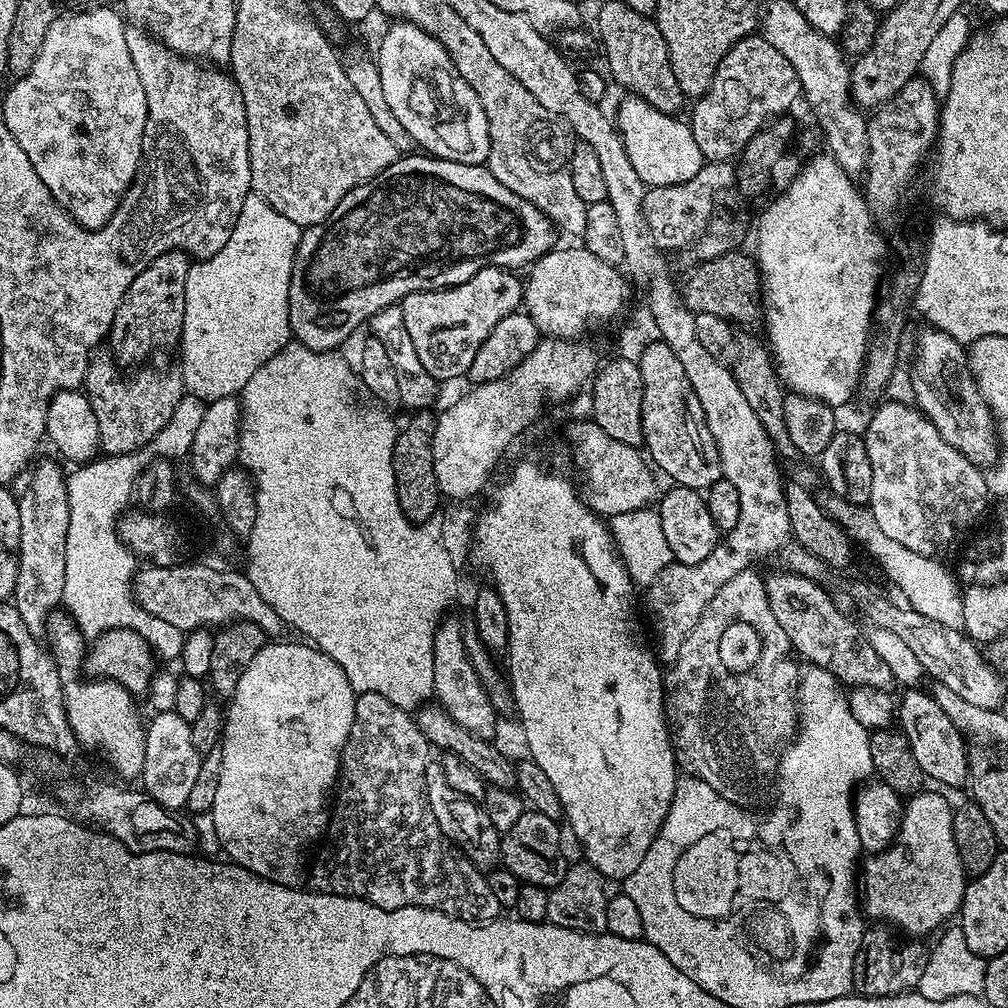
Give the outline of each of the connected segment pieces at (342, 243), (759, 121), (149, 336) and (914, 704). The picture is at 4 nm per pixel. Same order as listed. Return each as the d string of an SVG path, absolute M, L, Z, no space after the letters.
M416 154L420 156L401 155L382 174L378 174L372 180L359 184L353 192L346 194L338 206L317 224L311 224L300 233L298 250L294 258L294 266L290 274L290 326L295 343L306 346L315 352L336 352L339 344L344 344L360 327L367 325L378 310L399 305L410 294L415 292L433 292L439 288L453 288L478 274L483 268L506 268L509 270L520 270L525 266L531 266L539 256L544 256L552 251L557 243L557 229L542 210L538 210L524 198L518 198L514 190L506 190L498 178L483 164L463 164L462 162L450 162L439 160L436 156L427 154Z
M762 34L742 38L718 62L710 86L693 103L696 105L692 108L690 125L705 161L731 161L739 157L769 121L787 113L784 111L801 96L794 66Z
M167 252L154 258L154 262L150 262L150 266L146 266L146 270L142 270L134 282L130 282L114 314L110 333L110 352L117 361L135 365L147 361L144 359L151 352L179 341L186 314L186 274L189 267L190 257L187 252Z
M919 687L909 688L904 697L898 700L898 728L903 732L906 742L910 742L910 750L917 760L918 766L924 771L929 781L937 780L945 789L960 788L969 783L968 749L965 733L950 722L950 714L942 710L934 698Z

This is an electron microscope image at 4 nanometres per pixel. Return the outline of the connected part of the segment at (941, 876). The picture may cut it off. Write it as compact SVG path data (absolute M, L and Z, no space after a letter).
M928 791L915 793L903 805L895 841L881 852L871 853L868 861L862 864L865 917L897 924L901 933L912 938L924 938L920 936L942 927L951 916L953 919L959 913L966 883L966 873L954 842L953 805L948 804L943 791Z

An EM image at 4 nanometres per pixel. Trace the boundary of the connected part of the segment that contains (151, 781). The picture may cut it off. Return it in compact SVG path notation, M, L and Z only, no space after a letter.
M157 712L155 715L152 716L153 720L147 721L146 724L146 731L145 731L145 762L142 764L142 770L140 772L139 779L144 782L142 784L143 791L147 792L148 797L155 803L160 805L161 808L166 808L169 810L180 810L185 807L187 802L187 798L189 797L190 790L193 789L194 782L197 781L198 777L198 770L201 762L201 754L194 748L193 739L191 738L191 723L186 718L182 718L176 712Z

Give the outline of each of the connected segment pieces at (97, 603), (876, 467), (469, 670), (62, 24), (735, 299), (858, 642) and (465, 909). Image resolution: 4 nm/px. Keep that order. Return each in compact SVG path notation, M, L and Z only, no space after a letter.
M185 393L185 396L179 400L178 406L174 408L169 422L166 422L166 426L146 446L121 456L105 455L103 458L79 465L75 470L67 473L70 526L66 531L66 584L62 604L84 637L95 638L115 628L129 628L154 649L155 655L161 661L176 662L181 659L186 633L178 630L178 626L170 626L170 622L162 622L162 618L154 618L154 614L146 614L146 610L137 602L136 595L132 592L132 579L138 571L138 560L131 549L120 540L117 524L129 511L128 503L133 503L137 477L143 474L144 469L151 466L153 460L177 460L176 458L187 457L191 453L195 433L199 429L199 423L202 422L207 405L207 401Z
M889 399L888 404L884 404L872 417L868 420L868 429L863 429L862 435L864 437L864 445L866 446L866 454L870 457L870 471L874 477L870 485L870 498L868 499L867 507L872 513L874 522L878 522L878 530L882 530L882 534L886 534L886 538L894 538L894 542L898 542L902 546L906 546L906 550L914 550L923 556L931 556L933 558L939 557L940 551L943 548L948 548L956 539L959 538L960 532L964 532L980 515L984 512L984 507L990 501L990 493L988 491L988 481L985 473L981 471L977 465L971 464L967 458L958 450L954 450L954 446L950 446L948 442L933 426L929 420L924 417L923 412L909 403L901 402L894 399Z
M451 618L440 621L434 634L434 696L440 707L454 718L470 734L474 734L483 740L495 741L496 719L498 713L490 702L478 674L468 657L468 651L464 645L465 629Z
M115 7L91 8L88 12L72 12L59 16L50 26L46 34L46 42L42 42L42 50L38 50L38 58L34 66L26 75L13 79L12 89L4 96L2 110L6 114L6 126L10 126L10 134L18 138L18 146L26 150L26 158L30 158L30 166L42 178L46 190L66 209L70 215L84 228L101 228L108 224L114 210L122 202L126 190L132 185L136 177L136 171L140 168L140 162L144 155L144 131L146 130L146 90L142 90L142 78L138 78L138 70L134 70L134 58L130 58L130 50L126 46L125 17L114 10Z
M740 250L725 256L710 258L695 265L692 277L682 284L682 299L694 314L718 314L718 318L736 326L752 326L762 316L762 289L760 270L751 255L743 256Z
M779 570L764 581L770 610L778 618L778 626L786 630L790 638L793 653L805 656L809 665L816 665L836 678L841 685L852 688L893 687L894 681L890 669L882 658L874 652L867 635L846 613L840 612L835 602L828 600L823 583L799 576L787 570Z
M377 692L357 695L354 726L350 726L348 741L340 753L340 774L334 789L324 849L317 856L315 853L311 861L307 887L313 892L365 900L388 912L399 908L433 908L457 920L495 921L502 909L498 898L490 891L487 875L468 863L459 848L445 838L428 805L424 785L424 771L430 762L428 752L428 740L422 730L418 730L416 717L409 709L394 706L390 698L382 698Z

